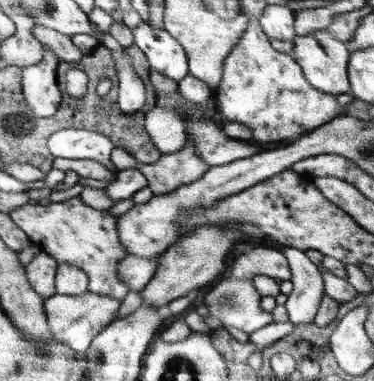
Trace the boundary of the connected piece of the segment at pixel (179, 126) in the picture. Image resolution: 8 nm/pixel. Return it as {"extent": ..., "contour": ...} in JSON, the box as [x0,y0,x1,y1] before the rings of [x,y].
{"extent":[144,107,186,153],"contour":[[[154,107],[146,115],[144,129],[152,143],[163,153],[178,151],[186,142],[185,123],[176,113]]]}

